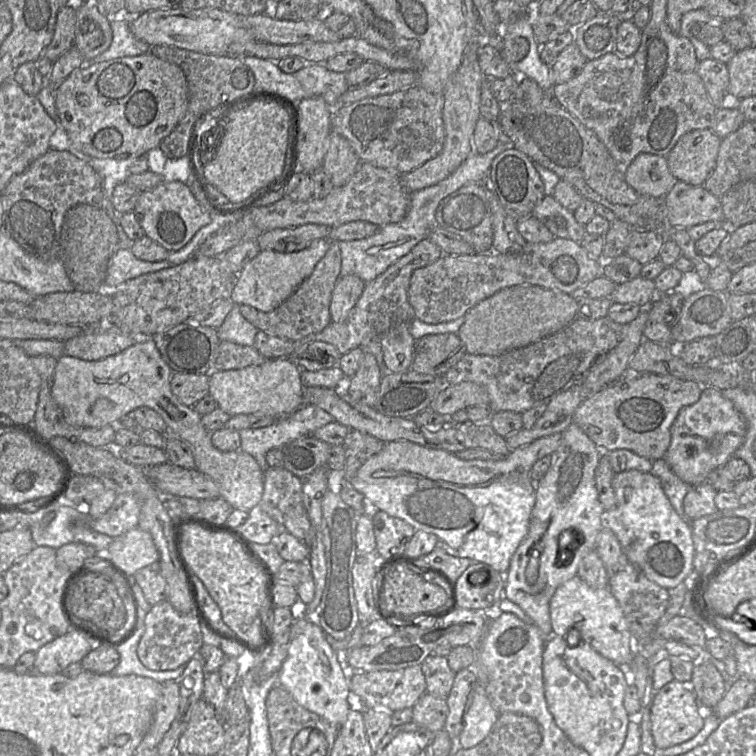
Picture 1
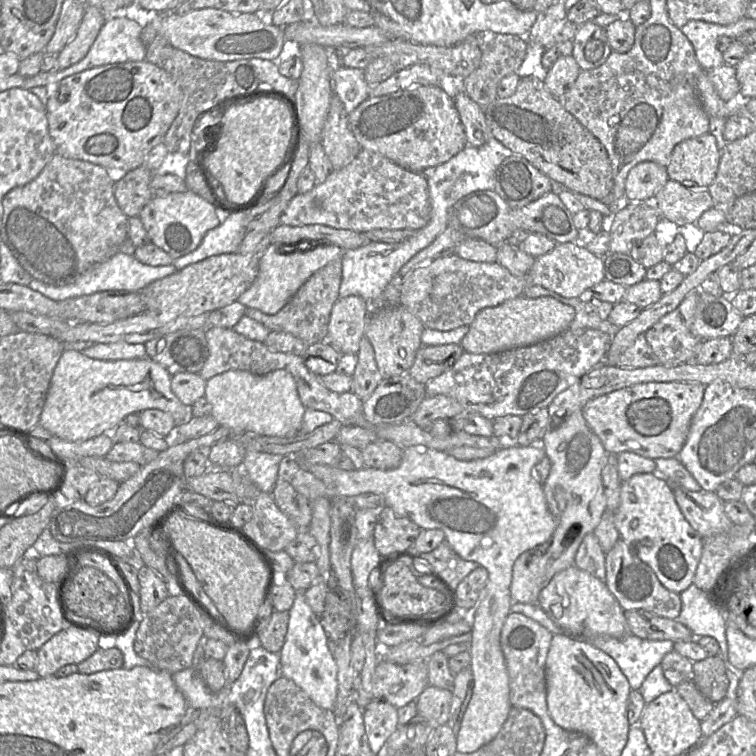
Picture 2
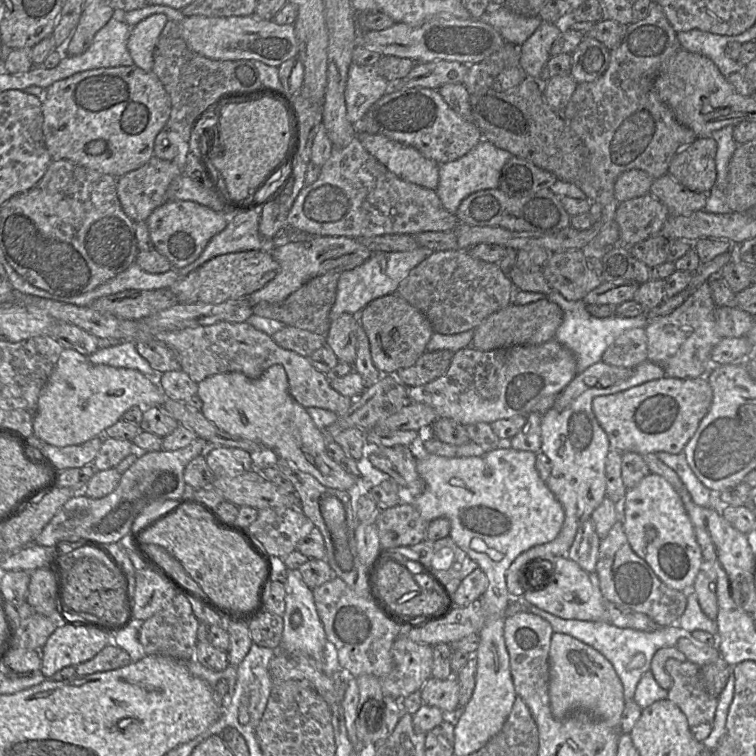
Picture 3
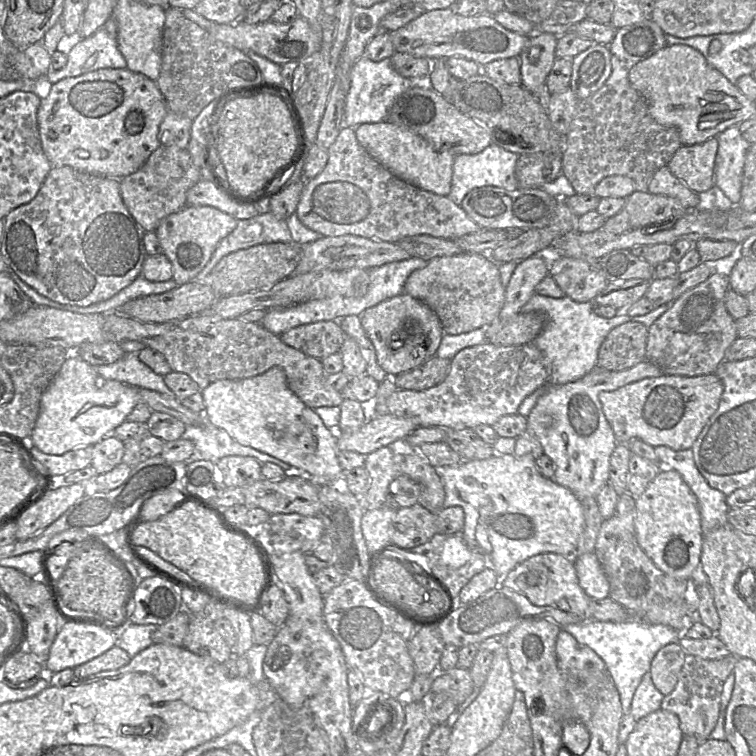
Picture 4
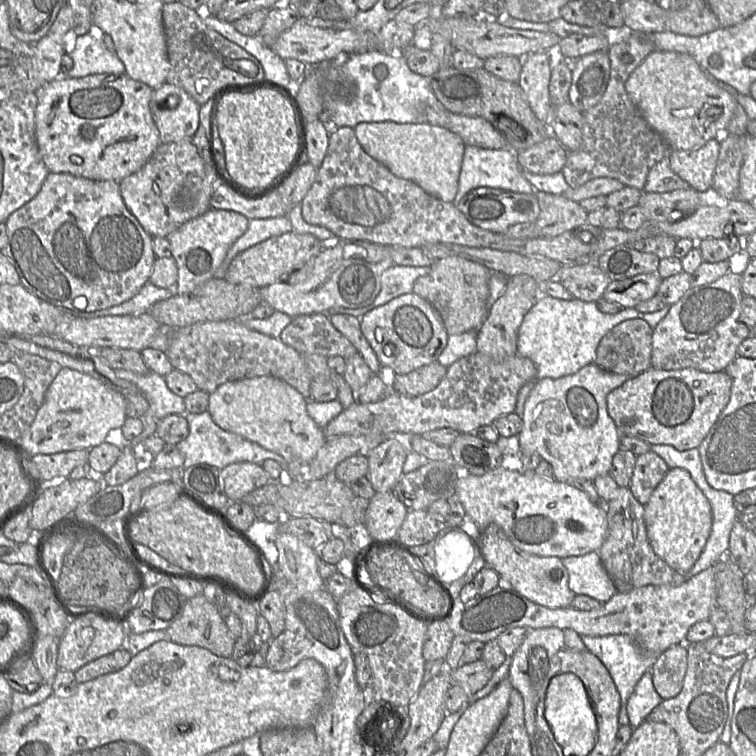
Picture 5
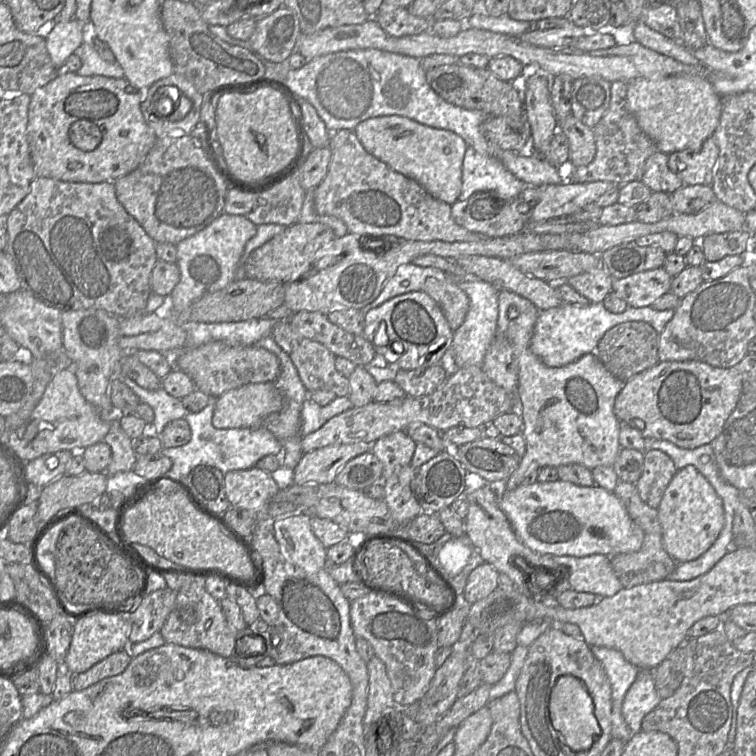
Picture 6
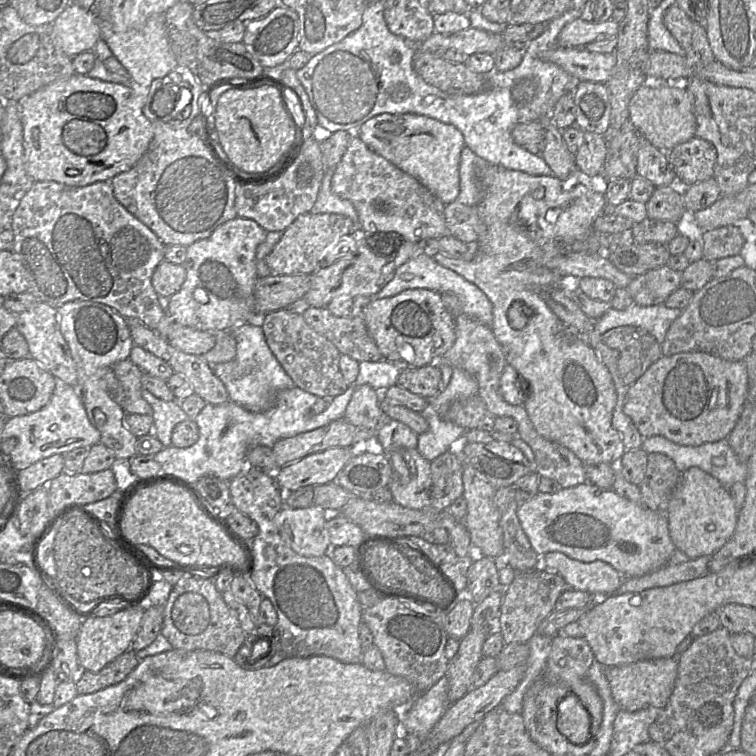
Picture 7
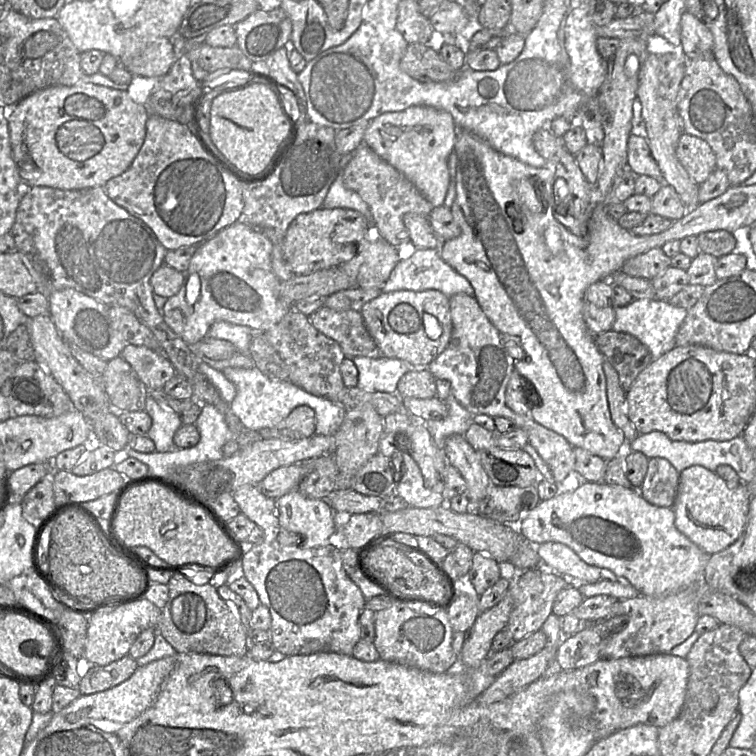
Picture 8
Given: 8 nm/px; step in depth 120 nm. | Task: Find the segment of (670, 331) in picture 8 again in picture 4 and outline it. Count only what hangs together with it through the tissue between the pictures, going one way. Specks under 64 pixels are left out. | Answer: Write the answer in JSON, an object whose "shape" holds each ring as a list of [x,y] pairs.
{"shape":[[[534,294],[520,309],[520,313],[534,311],[544,312],[547,322],[542,332],[531,342],[543,354],[549,367],[549,380],[527,396],[518,408],[518,414],[528,417],[538,398],[552,390],[553,386],[560,386],[575,382],[597,367],[598,350],[607,334],[615,327],[627,322],[639,322],[649,328],[656,319],[664,314],[669,305],[661,305],[646,315],[629,316],[624,311],[618,311],[613,318],[598,316],[593,311],[594,302],[579,303],[568,296],[553,298]]]}

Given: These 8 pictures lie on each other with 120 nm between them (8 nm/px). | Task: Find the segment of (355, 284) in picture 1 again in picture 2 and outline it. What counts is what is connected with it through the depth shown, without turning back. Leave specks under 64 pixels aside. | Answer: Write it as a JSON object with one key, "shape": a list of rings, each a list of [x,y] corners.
{"shape":[[[360,296],[339,298],[331,310],[327,341],[341,354],[358,354],[370,313],[370,303]]]}

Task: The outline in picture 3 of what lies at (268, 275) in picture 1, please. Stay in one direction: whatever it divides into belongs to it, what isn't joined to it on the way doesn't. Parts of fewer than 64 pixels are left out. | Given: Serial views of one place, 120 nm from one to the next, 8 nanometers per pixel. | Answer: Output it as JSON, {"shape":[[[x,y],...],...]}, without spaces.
{"shape":[[[316,236],[306,241],[282,241],[271,249],[279,264],[278,274],[263,288],[248,297],[251,306],[260,302],[280,302],[310,279],[326,273],[341,273],[363,264],[373,254],[357,239],[346,236]]]}

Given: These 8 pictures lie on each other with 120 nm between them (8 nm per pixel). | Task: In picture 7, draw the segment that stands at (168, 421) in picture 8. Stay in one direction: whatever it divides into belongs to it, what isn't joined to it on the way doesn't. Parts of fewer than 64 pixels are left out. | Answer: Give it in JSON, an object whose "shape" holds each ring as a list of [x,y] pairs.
{"shape":[[[142,389],[144,400],[152,407],[153,432],[152,434],[160,441],[163,447],[172,446],[171,436],[174,427],[188,418],[180,406],[180,401],[164,401],[148,390]]]}

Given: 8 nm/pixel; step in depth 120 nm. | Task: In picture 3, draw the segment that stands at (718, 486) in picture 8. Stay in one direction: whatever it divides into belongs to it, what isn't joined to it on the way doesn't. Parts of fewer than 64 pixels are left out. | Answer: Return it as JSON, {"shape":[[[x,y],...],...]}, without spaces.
{"shape":[[[650,473],[635,487],[627,490],[619,509],[624,532],[632,550],[647,562],[656,576],[666,586],[678,591],[688,592],[701,569],[703,559],[700,545],[694,534],[693,525],[681,498],[672,485],[662,476]]]}

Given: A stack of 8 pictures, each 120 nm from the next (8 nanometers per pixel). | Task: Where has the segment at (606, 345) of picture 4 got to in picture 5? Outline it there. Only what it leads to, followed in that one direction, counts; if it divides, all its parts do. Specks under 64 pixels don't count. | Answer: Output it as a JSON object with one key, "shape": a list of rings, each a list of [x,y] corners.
{"shape":[[[629,319],[601,339],[595,364],[605,371],[630,377],[651,367],[653,329],[642,319]]]}

